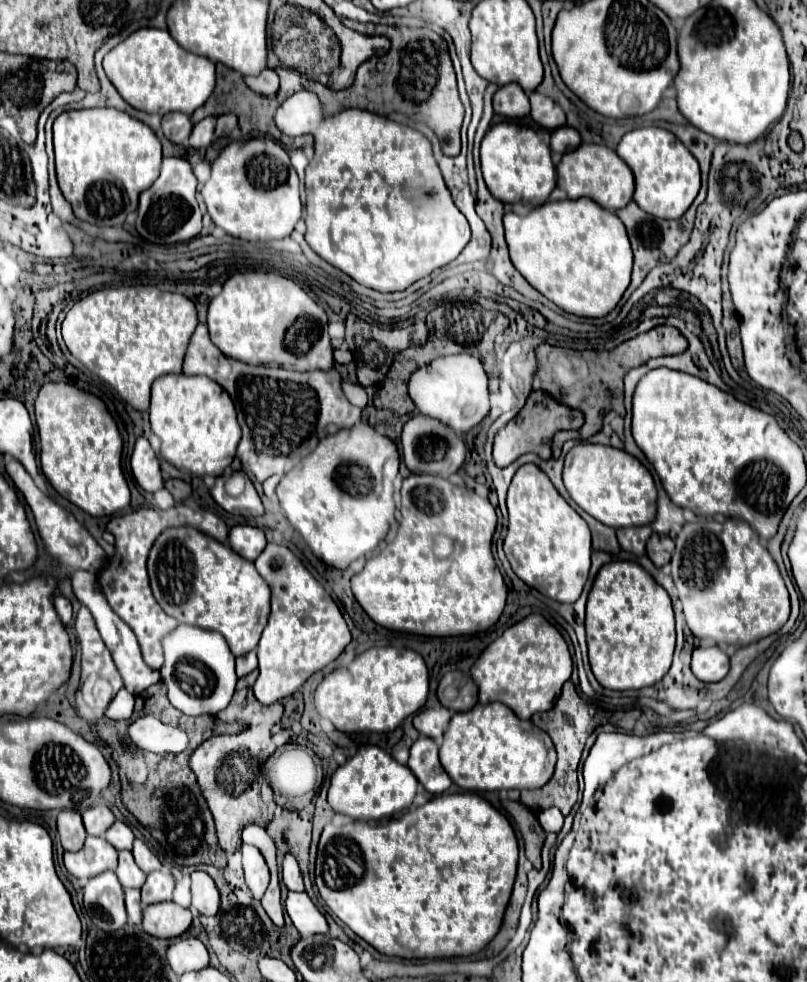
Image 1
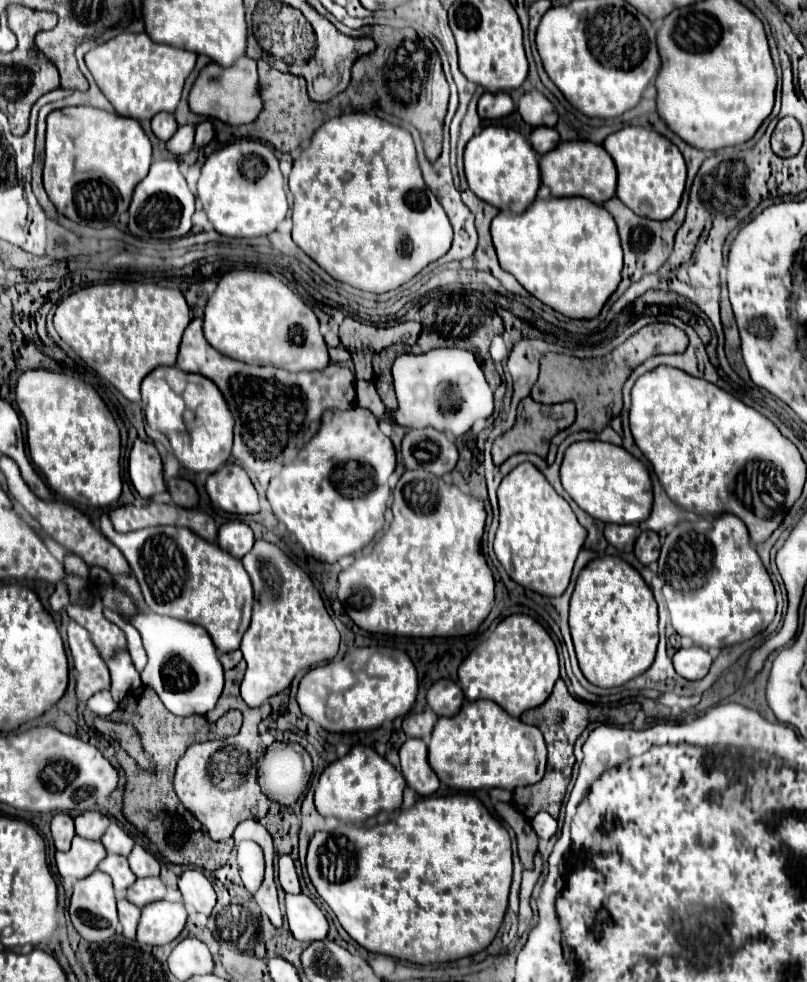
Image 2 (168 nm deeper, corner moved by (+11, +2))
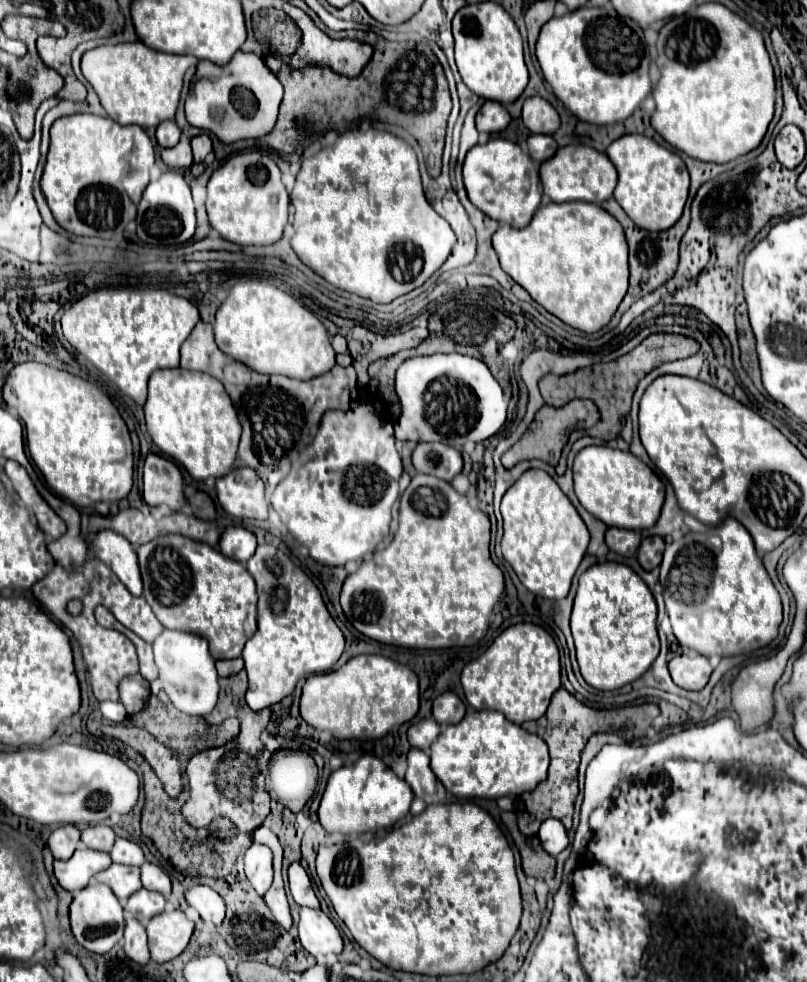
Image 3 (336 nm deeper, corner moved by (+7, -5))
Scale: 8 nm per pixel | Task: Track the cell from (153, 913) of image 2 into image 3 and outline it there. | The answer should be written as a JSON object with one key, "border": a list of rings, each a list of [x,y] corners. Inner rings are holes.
{"border":[[[183,911],[155,915],[147,923],[151,959],[157,963],[167,963],[175,959],[185,951],[191,933],[193,933],[193,923],[185,917]]]}

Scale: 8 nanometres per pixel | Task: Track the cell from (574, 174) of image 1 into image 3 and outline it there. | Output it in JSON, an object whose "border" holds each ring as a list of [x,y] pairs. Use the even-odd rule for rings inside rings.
{"border":[[[585,145],[559,147],[559,151],[551,159],[547,159],[547,163],[541,165],[539,175],[541,175],[543,193],[549,195],[553,203],[587,201],[587,203],[601,205],[605,199],[613,195],[613,189],[617,185],[617,171],[609,161],[609,157]]]}

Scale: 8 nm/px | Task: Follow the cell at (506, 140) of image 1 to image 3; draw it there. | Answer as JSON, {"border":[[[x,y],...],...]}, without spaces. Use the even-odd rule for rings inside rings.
{"border":[[[491,139],[485,145],[475,145],[465,157],[463,181],[467,197],[475,207],[483,209],[485,215],[491,215],[491,219],[515,229],[527,227],[541,203],[539,173],[533,167],[531,157],[521,151],[517,143],[507,139]]]}

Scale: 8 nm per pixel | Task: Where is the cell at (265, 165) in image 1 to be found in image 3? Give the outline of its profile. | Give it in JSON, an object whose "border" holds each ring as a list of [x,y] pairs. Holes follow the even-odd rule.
{"border":[[[247,151],[213,171],[207,183],[207,215],[211,227],[231,243],[271,245],[279,241],[289,219],[289,193],[275,161],[261,151]]]}

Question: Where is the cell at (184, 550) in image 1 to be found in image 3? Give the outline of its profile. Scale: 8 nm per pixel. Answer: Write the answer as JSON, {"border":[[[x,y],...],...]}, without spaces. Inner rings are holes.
{"border":[[[165,535],[155,541],[149,541],[137,549],[139,567],[143,577],[143,597],[151,605],[155,617],[161,621],[165,629],[177,629],[195,633],[209,641],[209,653],[215,661],[219,659],[235,659],[241,655],[243,647],[257,629],[257,593],[255,581],[235,559],[227,559],[213,547],[193,541],[183,535]]]}

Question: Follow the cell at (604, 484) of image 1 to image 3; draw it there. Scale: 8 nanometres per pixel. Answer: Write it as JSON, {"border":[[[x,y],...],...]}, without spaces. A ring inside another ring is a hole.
{"border":[[[585,447],[577,453],[573,463],[575,493],[581,505],[609,527],[621,529],[649,529],[659,519],[665,485],[663,481],[629,451],[611,447]]]}

